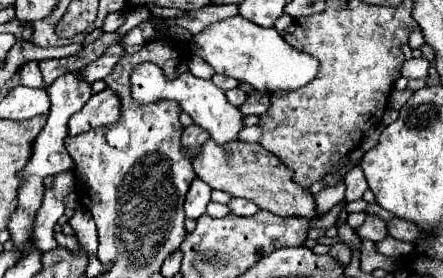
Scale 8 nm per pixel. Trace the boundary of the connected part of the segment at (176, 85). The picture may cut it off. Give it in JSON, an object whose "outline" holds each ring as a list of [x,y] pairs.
{"outline":[[[144,62],[132,70],[130,84],[132,84],[132,98],[138,104],[152,104],[152,102],[160,102],[160,100],[178,102],[180,108],[192,116],[194,124],[200,126],[202,130],[206,130],[218,146],[224,148],[226,144],[240,140],[240,130],[244,128],[244,114],[234,104],[228,102],[226,94],[220,88],[216,88],[212,84],[212,80],[202,80],[202,78],[190,76],[190,72],[184,72],[182,76],[168,80],[156,64]]]}

